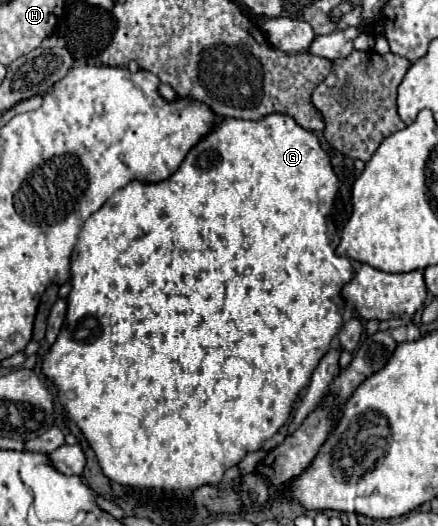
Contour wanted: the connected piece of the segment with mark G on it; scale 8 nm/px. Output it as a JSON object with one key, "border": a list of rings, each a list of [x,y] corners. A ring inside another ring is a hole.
{"border":[[[271,114],[263,120],[237,120],[237,118],[225,118],[221,120],[207,138],[203,138],[197,146],[191,148],[191,152],[187,154],[187,158],[183,160],[183,164],[179,166],[179,170],[175,174],[171,174],[167,180],[157,182],[157,184],[143,184],[143,182],[131,182],[129,186],[117,190],[101,210],[97,210],[95,214],[89,216],[89,220],[83,226],[81,232],[81,240],[77,240],[75,250],[71,254],[71,292],[67,296],[67,318],[65,318],[65,326],[61,328],[57,340],[51,344],[51,348],[45,352],[43,360],[41,360],[41,374],[45,378],[49,378],[55,386],[57,386],[57,398],[59,402],[65,406],[65,410],[69,412],[71,420],[81,428],[83,436],[87,438],[87,442],[91,444],[93,452],[97,454],[97,460],[105,472],[107,478],[119,482],[121,486],[133,486],[133,488],[159,488],[159,490],[181,490],[181,492],[191,492],[203,484],[219,484],[223,480],[223,474],[227,468],[239,464],[245,454],[255,452],[263,446],[263,442],[267,438],[271,438],[289,418],[293,402],[297,398],[297,394],[309,384],[313,370],[317,368],[319,360],[323,358],[323,354],[331,348],[333,338],[337,336],[337,332],[343,326],[343,310],[345,310],[345,300],[341,296],[341,288],[353,278],[353,266],[349,262],[349,258],[345,256],[337,256],[335,248],[339,244],[339,236],[337,236],[337,228],[331,222],[331,208],[333,208],[333,200],[335,194],[339,190],[339,180],[331,168],[329,156],[327,152],[321,148],[319,138],[301,128],[291,116],[287,114]]]}

